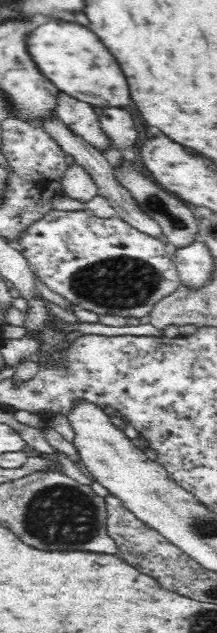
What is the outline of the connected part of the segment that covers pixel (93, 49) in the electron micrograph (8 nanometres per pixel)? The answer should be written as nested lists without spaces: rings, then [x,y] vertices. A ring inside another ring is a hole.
[[[46,23],[30,35],[30,53],[42,73],[52,81],[59,93],[84,101],[94,107],[128,109],[128,85],[124,85],[124,73],[116,69],[112,53],[96,41],[96,35],[78,23]]]

